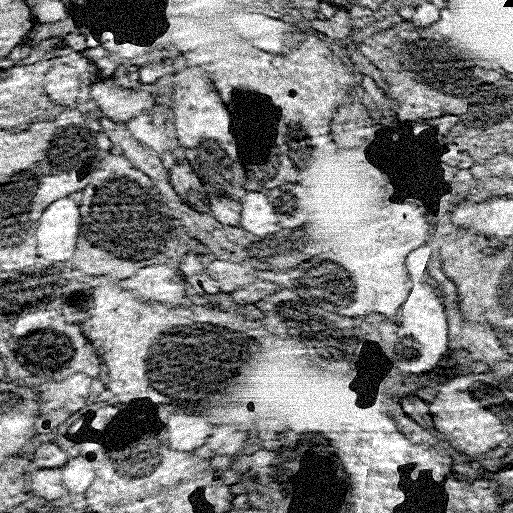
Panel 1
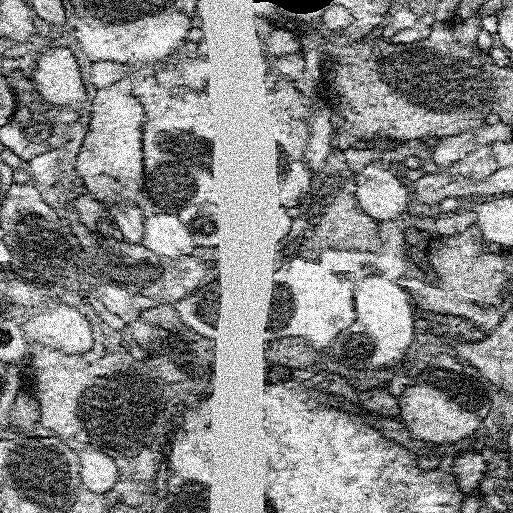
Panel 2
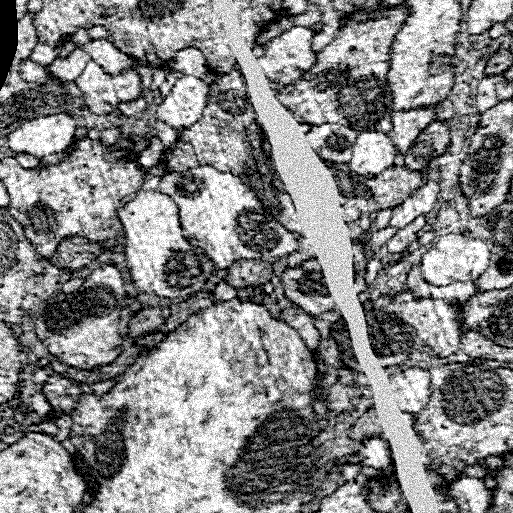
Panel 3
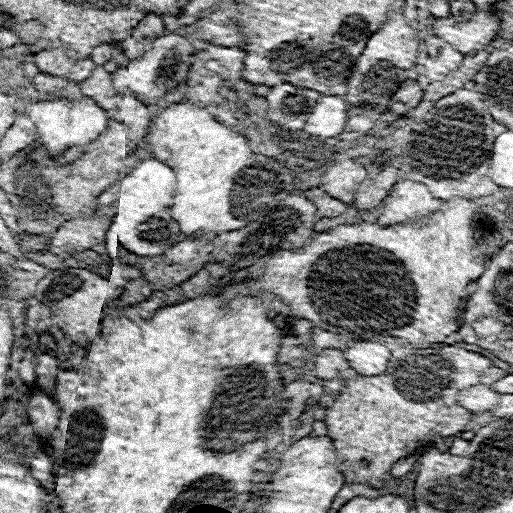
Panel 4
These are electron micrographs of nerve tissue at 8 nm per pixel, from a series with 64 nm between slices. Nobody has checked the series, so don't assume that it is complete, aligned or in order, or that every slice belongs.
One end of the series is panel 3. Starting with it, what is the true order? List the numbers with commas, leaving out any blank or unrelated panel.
3, 2, 1, 4

